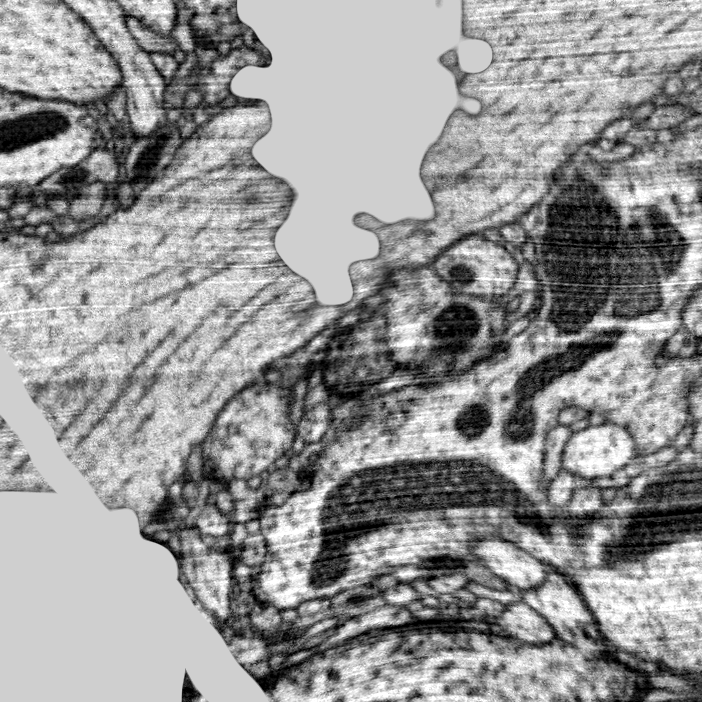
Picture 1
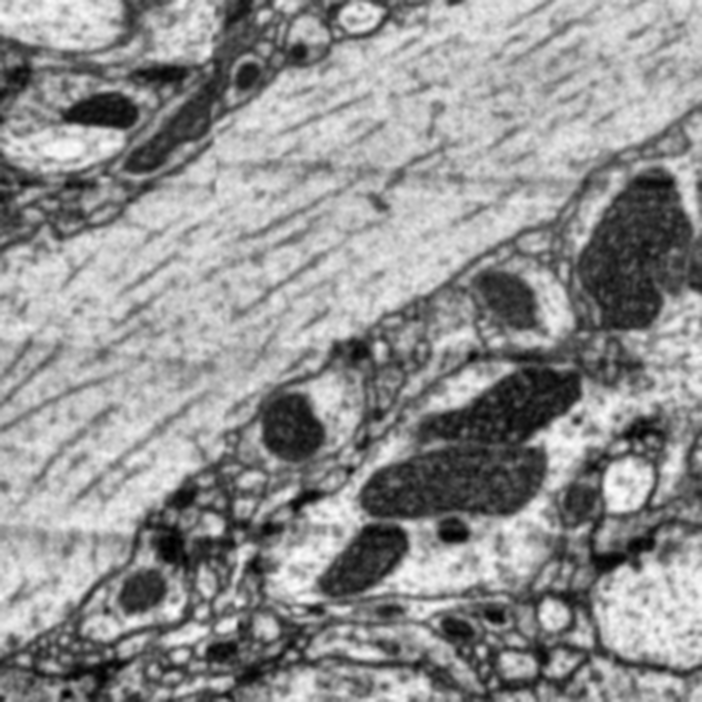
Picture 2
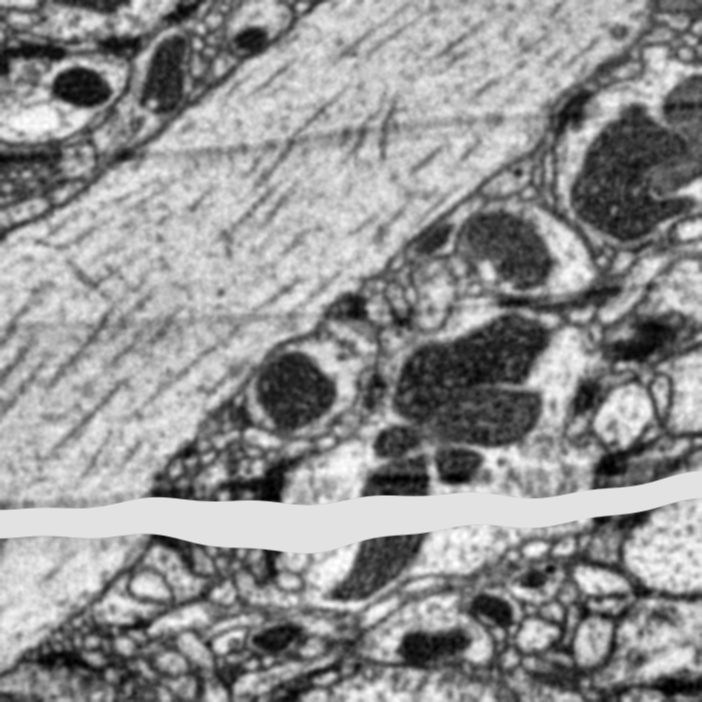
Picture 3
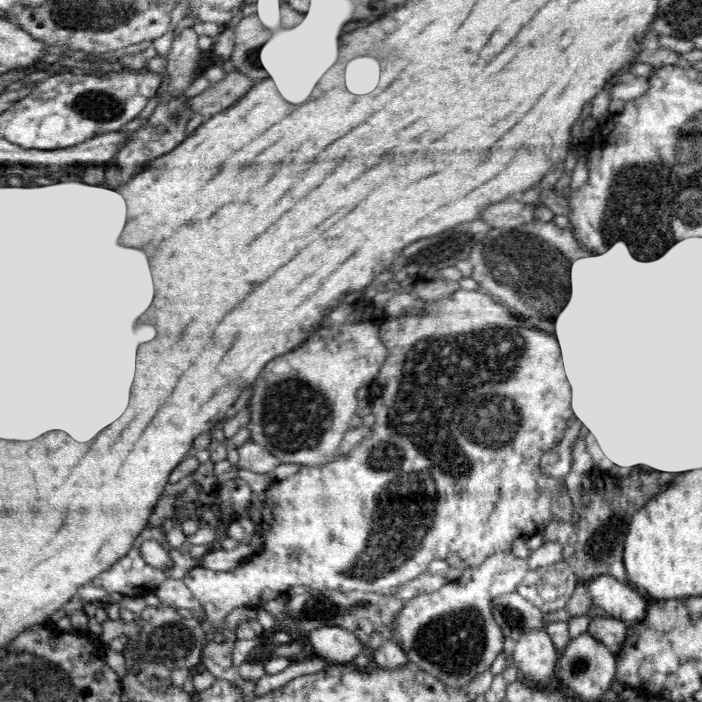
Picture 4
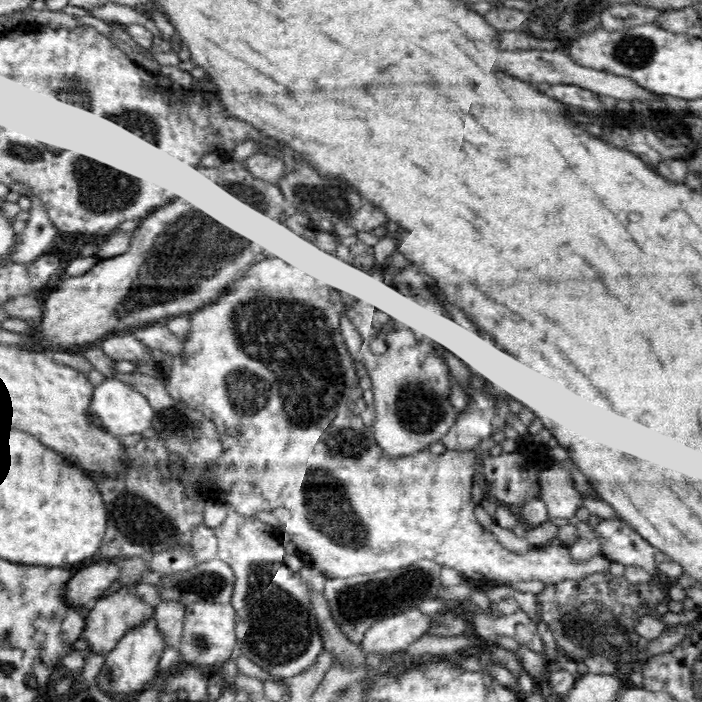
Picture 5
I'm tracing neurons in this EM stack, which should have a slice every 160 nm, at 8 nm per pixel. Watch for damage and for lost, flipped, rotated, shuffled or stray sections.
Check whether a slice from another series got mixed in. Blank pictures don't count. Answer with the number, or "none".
none

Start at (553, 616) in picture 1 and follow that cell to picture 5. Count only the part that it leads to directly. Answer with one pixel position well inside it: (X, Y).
(135, 660)

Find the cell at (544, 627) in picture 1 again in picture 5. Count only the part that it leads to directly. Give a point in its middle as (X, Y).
(207, 636)

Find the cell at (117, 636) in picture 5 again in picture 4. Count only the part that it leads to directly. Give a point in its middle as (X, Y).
(612, 632)

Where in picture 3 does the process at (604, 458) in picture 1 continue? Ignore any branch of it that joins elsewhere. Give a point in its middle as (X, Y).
(628, 410)

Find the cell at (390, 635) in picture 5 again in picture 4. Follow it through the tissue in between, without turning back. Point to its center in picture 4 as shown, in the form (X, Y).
(335, 643)

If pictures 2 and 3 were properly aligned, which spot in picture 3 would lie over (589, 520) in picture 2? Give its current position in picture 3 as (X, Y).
(599, 448)

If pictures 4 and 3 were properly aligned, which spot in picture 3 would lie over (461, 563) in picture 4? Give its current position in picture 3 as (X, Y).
(458, 570)

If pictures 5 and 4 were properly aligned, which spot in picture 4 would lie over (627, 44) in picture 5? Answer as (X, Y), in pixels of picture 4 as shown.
(103, 102)

